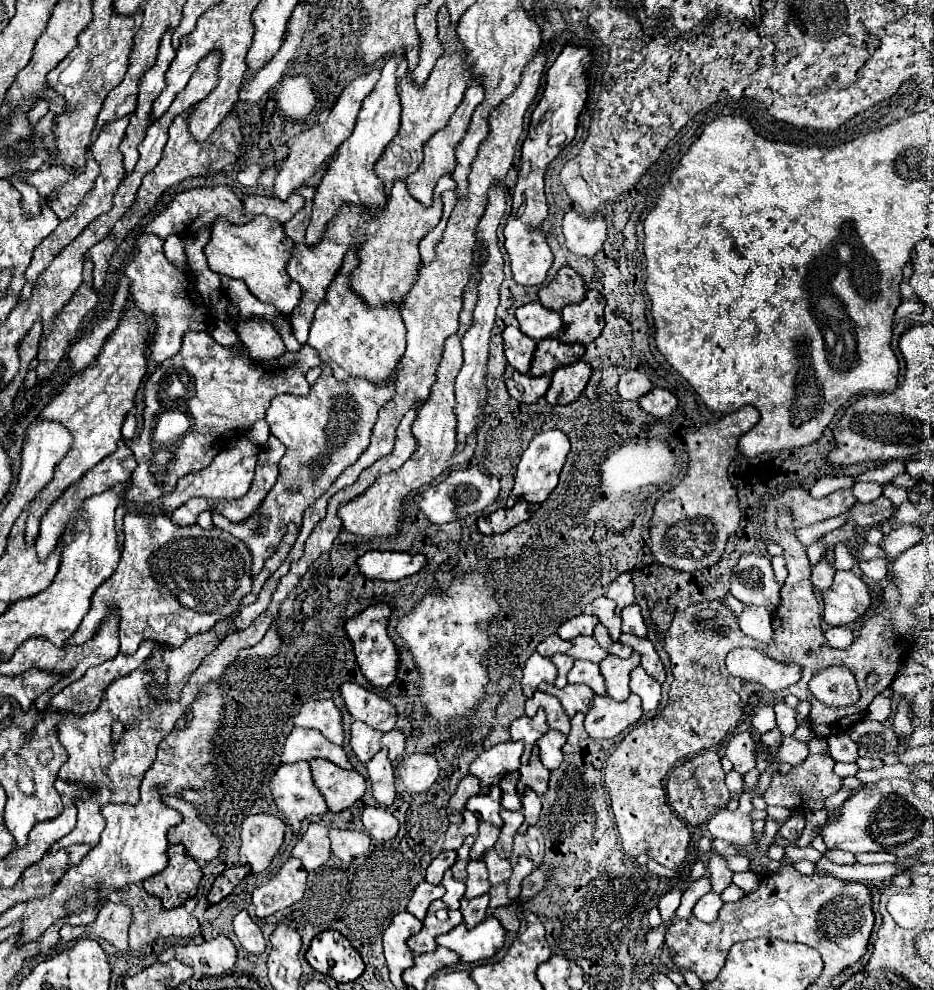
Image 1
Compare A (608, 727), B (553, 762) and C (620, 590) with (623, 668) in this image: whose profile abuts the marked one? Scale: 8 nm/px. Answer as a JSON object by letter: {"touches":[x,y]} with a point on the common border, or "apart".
{"A":{"touches":[616,699]},"B":"apart","C":"apart"}

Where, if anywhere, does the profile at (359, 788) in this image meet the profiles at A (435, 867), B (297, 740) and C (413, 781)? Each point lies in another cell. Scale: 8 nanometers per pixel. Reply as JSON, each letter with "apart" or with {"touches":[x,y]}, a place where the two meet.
{"A":"apart","B":{"touches":[332,762]},"C":"apart"}

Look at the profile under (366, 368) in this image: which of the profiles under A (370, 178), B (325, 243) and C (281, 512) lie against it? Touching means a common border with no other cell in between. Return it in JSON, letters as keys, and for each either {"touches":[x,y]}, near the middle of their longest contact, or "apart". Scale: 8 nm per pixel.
{"A":"apart","B":{"touches":[351,289]},"C":{"touches":[355,377]}}

